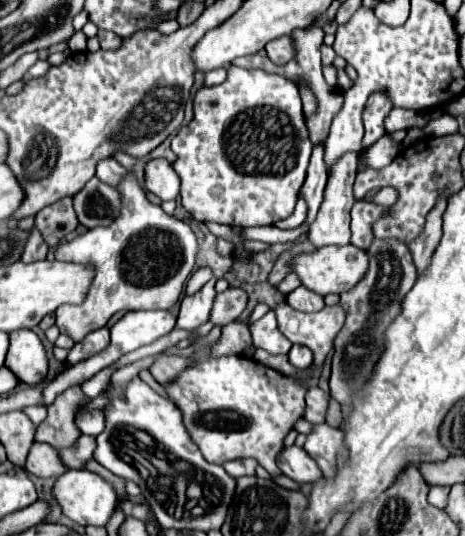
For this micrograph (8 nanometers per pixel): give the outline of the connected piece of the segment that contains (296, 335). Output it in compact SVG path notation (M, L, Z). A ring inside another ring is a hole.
M288 304L274 308L280 332L292 342L308 346L314 352L314 366L322 368L324 358L334 346L334 338L344 326L346 312L336 306L324 306L322 312L306 314L290 308Z

